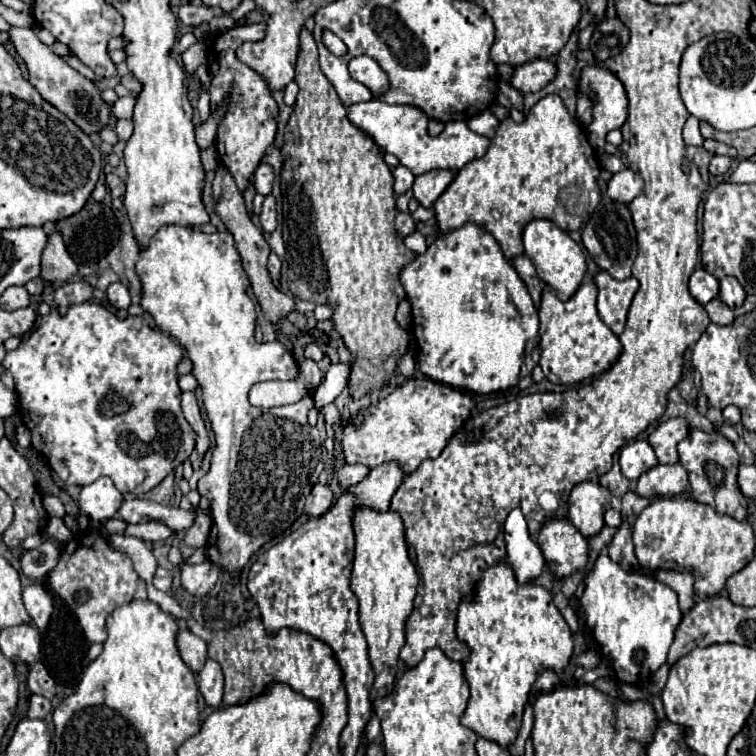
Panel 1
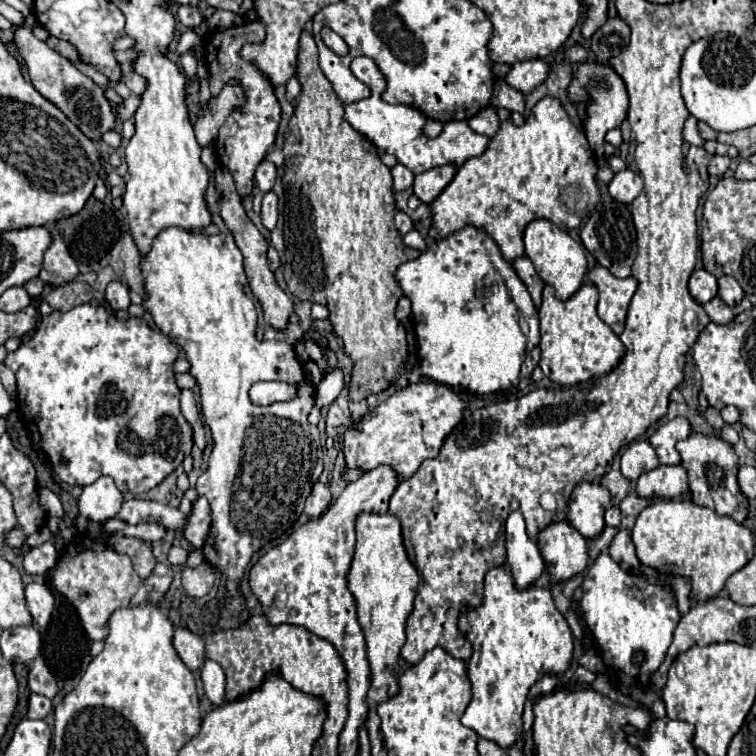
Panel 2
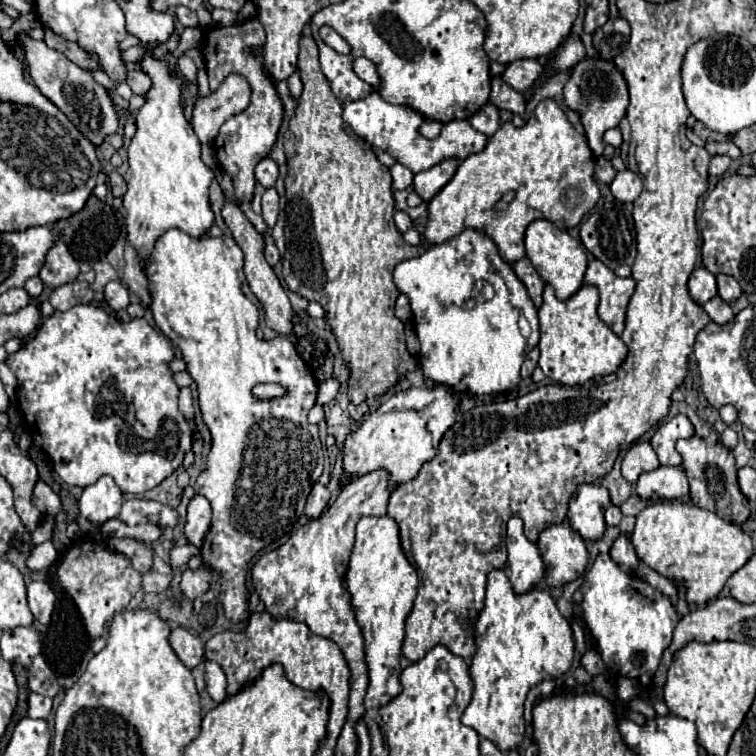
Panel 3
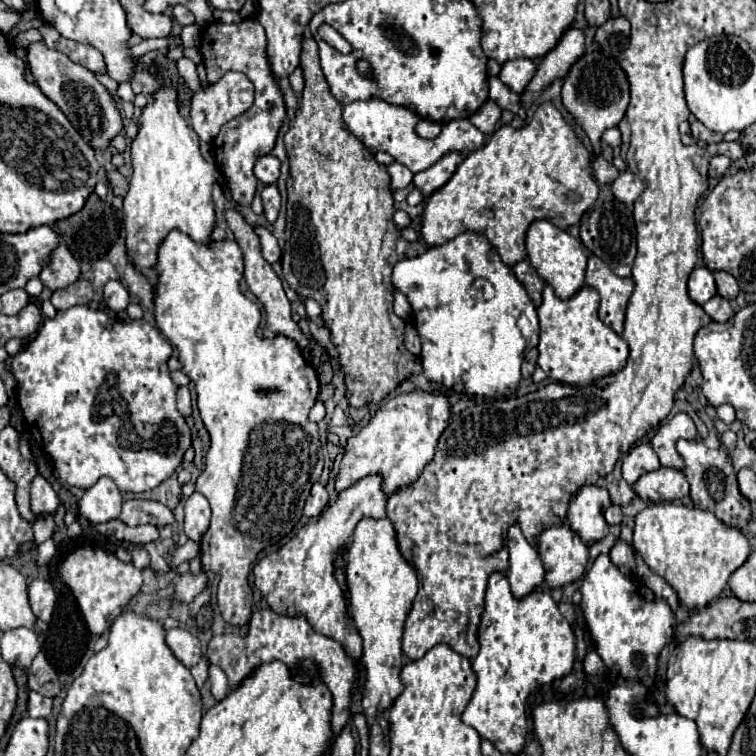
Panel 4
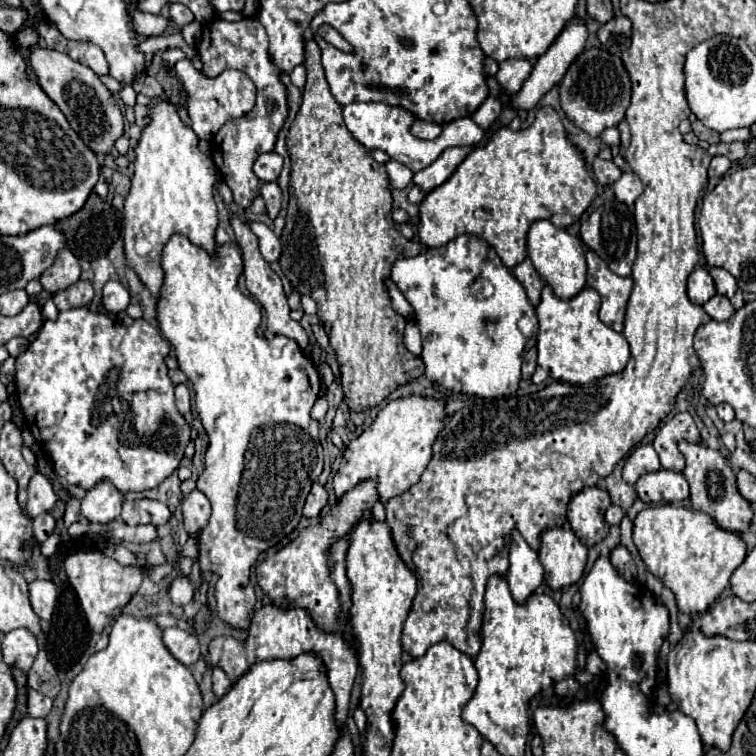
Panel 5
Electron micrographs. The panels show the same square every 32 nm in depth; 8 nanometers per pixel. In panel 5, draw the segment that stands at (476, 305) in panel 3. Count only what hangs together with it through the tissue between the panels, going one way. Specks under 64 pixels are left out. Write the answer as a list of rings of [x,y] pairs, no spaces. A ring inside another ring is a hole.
[[[462,234],[450,240],[448,244],[438,248],[428,248],[426,252],[414,258],[400,258],[392,266],[390,278],[416,312],[416,324],[422,334],[420,356],[424,360],[426,366],[424,376],[428,380],[444,386],[450,392],[480,396],[480,398],[498,398],[498,396],[516,394],[520,382],[522,354],[526,348],[526,338],[522,336],[516,324],[524,314],[532,318],[534,306],[528,304],[528,296],[524,296],[522,284],[512,276],[512,272],[502,264],[502,260],[496,258],[496,254],[492,252],[492,248],[484,238]],[[482,278],[494,286],[494,294],[490,298],[482,296],[482,290],[478,286]]]

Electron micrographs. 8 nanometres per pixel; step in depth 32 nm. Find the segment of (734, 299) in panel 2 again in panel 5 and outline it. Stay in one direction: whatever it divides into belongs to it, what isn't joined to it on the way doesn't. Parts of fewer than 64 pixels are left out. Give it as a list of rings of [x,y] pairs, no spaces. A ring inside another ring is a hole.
[[[710,268],[710,274],[714,278],[714,284],[716,284],[716,290],[718,290],[720,296],[732,298],[736,294],[738,284],[736,284],[736,278],[730,272],[726,272],[722,268]]]

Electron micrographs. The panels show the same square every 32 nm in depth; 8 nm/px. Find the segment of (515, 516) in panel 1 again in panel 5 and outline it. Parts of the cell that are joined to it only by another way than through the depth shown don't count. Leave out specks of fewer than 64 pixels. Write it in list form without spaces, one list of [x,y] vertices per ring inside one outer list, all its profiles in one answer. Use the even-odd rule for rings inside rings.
[[[516,530],[510,534],[510,570],[506,580],[516,602],[524,602],[544,580],[544,568],[536,550]]]

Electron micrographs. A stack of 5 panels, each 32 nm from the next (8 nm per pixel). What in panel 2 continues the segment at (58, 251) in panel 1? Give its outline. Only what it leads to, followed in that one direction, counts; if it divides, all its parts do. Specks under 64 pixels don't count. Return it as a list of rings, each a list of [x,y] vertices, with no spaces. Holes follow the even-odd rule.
[[[60,234],[52,236],[52,244],[44,252],[44,262],[42,262],[42,272],[40,278],[52,286],[70,282],[78,274],[78,266],[74,258],[68,254],[68,248]]]

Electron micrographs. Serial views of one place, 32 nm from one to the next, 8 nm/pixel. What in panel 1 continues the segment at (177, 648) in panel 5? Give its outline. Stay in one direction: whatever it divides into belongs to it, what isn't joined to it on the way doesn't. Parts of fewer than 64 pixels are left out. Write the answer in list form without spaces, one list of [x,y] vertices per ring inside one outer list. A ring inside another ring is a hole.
[[[182,628],[178,632],[176,644],[178,644],[182,660],[188,664],[188,668],[194,674],[198,674],[208,660],[208,644],[202,638],[198,638],[196,634],[192,634],[188,628]]]

